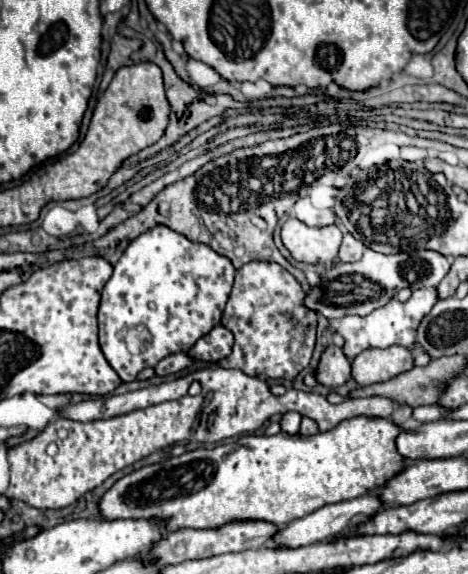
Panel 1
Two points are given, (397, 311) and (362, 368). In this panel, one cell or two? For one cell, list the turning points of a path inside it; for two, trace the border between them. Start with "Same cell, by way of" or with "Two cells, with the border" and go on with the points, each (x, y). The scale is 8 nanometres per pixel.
Two cells, with the border (352, 361), (363, 350), (368, 350), (369, 348), (383, 349), (399, 345), (412, 349)

